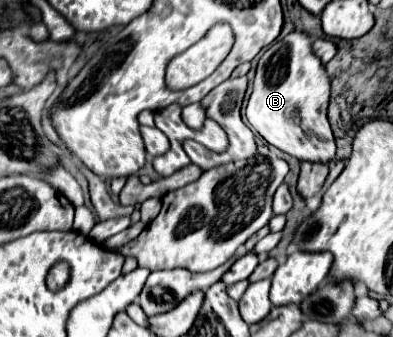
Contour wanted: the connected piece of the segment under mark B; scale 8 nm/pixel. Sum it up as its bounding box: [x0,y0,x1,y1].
[245,31,337,163]

